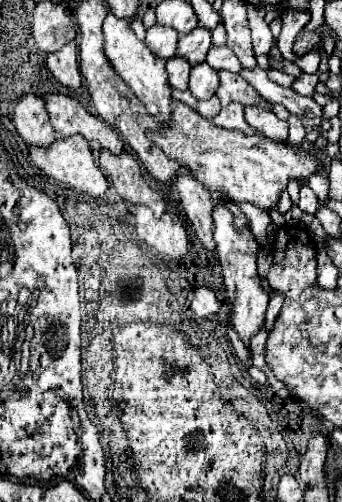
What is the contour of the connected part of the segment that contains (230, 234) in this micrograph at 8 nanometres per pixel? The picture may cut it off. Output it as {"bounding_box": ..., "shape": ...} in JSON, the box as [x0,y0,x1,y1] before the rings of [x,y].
{"bounding_box":[212,200,268,344],"shape":[[[216,200],[212,218],[214,218],[214,242],[218,250],[218,258],[222,264],[222,274],[224,274],[224,284],[228,290],[234,290],[232,294],[232,312],[230,312],[230,322],[234,324],[234,330],[240,334],[244,344],[260,330],[264,324],[264,314],[268,308],[268,294],[260,286],[260,276],[256,272],[256,254],[258,254],[258,242],[254,234],[250,232],[248,226],[236,228],[234,226],[234,216],[228,210],[228,204],[232,200]]]}

